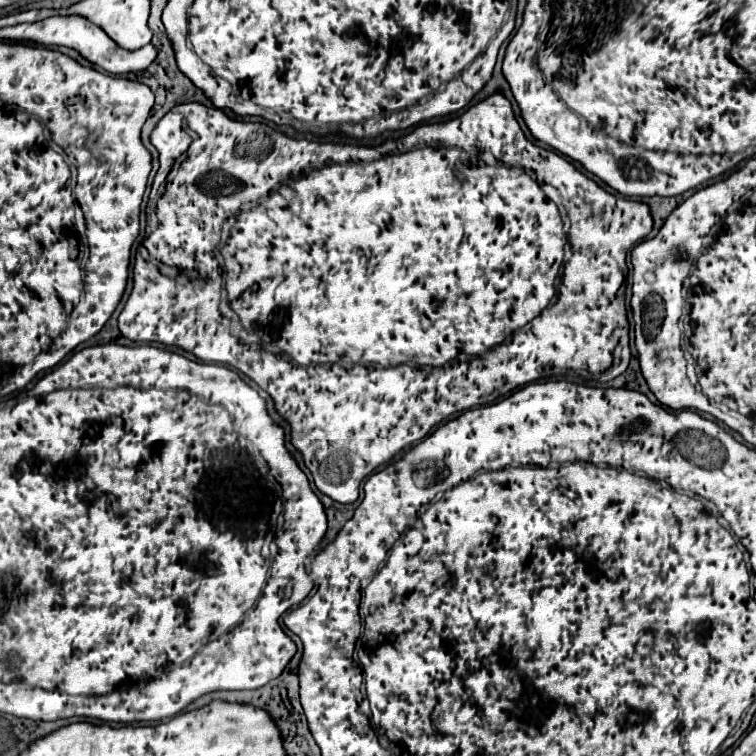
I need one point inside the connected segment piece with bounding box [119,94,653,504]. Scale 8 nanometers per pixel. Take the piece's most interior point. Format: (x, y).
(318, 271)

